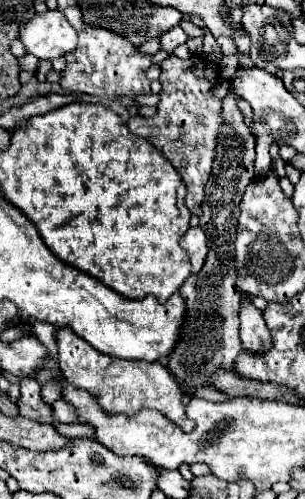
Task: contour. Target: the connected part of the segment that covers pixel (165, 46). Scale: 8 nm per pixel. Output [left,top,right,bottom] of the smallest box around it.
[160,26,188,54]

